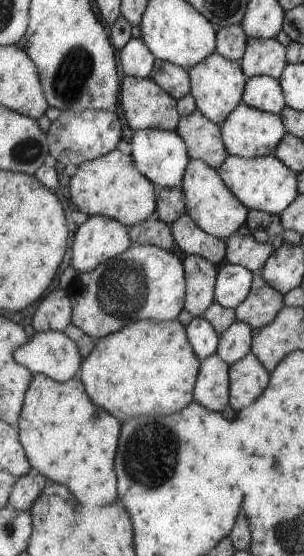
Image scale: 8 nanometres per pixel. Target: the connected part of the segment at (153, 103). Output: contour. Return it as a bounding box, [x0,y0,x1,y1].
[119,76,179,132]

